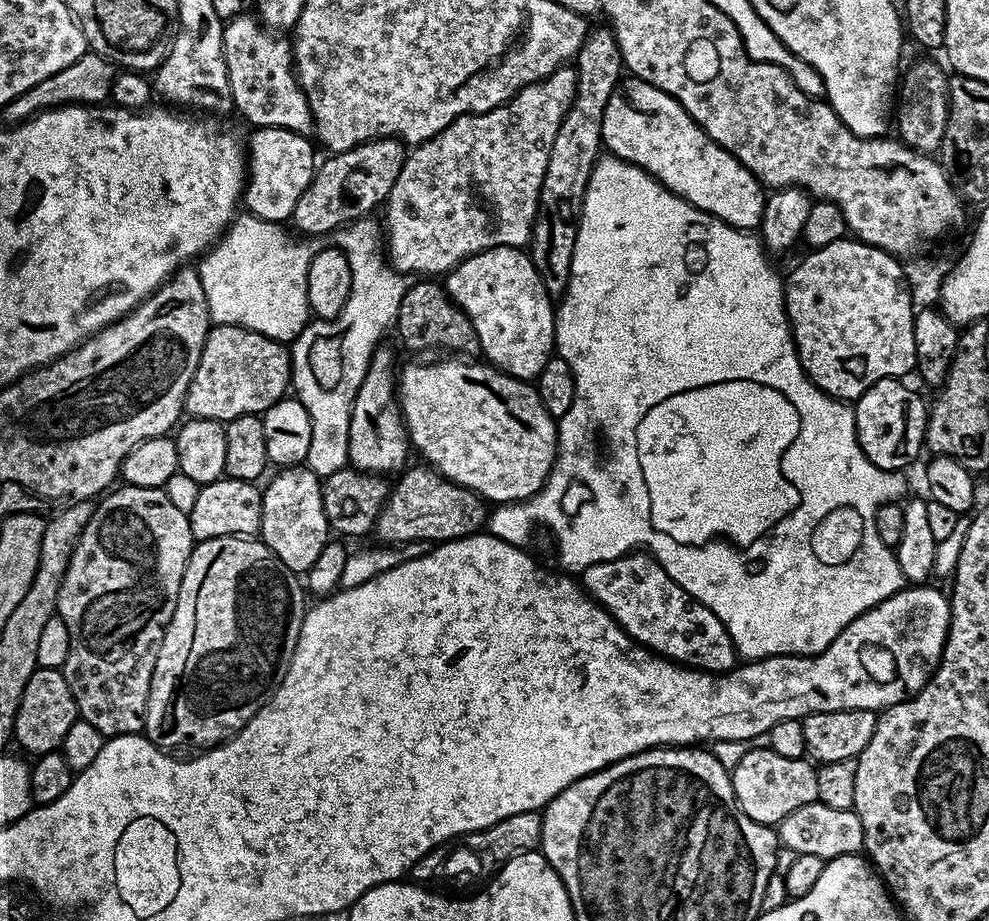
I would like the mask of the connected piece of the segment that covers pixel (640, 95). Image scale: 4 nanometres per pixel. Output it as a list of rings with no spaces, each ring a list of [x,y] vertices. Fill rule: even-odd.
[[[624,78],[602,114],[603,147],[611,155],[649,172],[676,196],[709,212],[732,228],[756,230],[764,217],[766,189],[734,154],[711,140],[704,129],[670,94],[650,82]]]

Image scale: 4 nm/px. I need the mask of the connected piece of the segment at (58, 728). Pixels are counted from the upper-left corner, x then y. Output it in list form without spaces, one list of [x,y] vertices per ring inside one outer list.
[[[37,667],[34,674],[26,682],[26,690],[22,690],[20,705],[16,711],[16,721],[12,727],[14,740],[17,740],[31,754],[55,752],[66,738],[66,730],[74,726],[78,719],[74,694],[70,694],[70,686],[66,682],[63,671],[58,668]]]

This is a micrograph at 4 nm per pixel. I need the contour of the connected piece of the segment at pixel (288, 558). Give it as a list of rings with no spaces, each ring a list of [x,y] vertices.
[[[307,466],[280,468],[277,473],[277,476],[274,477],[268,485],[263,485],[262,488],[264,497],[262,498],[262,522],[260,523],[259,535],[262,537],[264,545],[266,545],[288,569],[297,574],[306,574],[310,570],[310,566],[314,566],[314,562],[318,559],[318,554],[322,554],[322,546],[327,544],[330,539],[328,519],[326,518],[324,507],[322,506],[322,480],[321,477],[315,476]]]

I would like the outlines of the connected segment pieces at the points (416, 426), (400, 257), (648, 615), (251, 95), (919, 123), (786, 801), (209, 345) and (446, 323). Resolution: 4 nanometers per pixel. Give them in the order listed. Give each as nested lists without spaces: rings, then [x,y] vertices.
[[[444,358],[437,364],[408,364],[399,369],[398,372],[398,399],[400,409],[404,414],[405,424],[408,427],[408,439],[411,447],[421,452],[423,459],[427,461],[436,471],[443,473],[448,480],[455,484],[461,484],[464,488],[474,490],[485,501],[493,505],[511,504],[513,502],[523,502],[529,496],[538,492],[541,486],[548,480],[548,475],[552,473],[553,466],[556,465],[556,450],[558,447],[558,424],[553,416],[542,406],[542,398],[536,392],[535,387],[527,380],[519,380],[513,376],[507,376],[499,368],[487,363],[471,364],[468,358]]]
[[[572,66],[559,68],[544,80],[528,84],[518,94],[511,96],[506,103],[489,112],[472,112],[469,116],[459,116],[446,130],[434,134],[426,142],[415,145],[405,155],[402,170],[398,170],[398,178],[394,182],[394,190],[390,190],[383,209],[382,228],[386,233],[386,252],[392,255],[391,267],[401,274],[447,274],[457,268],[466,258],[476,252],[485,252],[491,248],[519,248],[523,249],[532,239],[532,224],[536,220],[536,211],[540,205],[540,191],[542,178],[546,178],[546,162],[550,162],[550,146],[554,146],[554,137],[558,135],[558,126],[564,121],[564,115],[570,110],[572,100],[576,96],[576,69]]]
[[[633,550],[626,556],[619,556],[606,562],[591,564],[583,569],[582,587],[596,603],[603,606],[617,620],[620,627],[638,643],[649,648],[665,660],[675,660],[690,668],[699,668],[702,672],[731,672],[738,664],[738,653],[732,644],[730,634],[722,626],[720,619],[705,604],[698,602],[647,551]]]
[[[255,15],[233,16],[224,25],[224,57],[233,109],[256,128],[281,128],[311,137],[316,130],[310,102],[296,78],[294,44],[287,35],[263,27]]]
[[[924,60],[921,64],[907,65],[898,84],[898,95],[894,105],[894,128],[897,128],[899,139],[916,152],[925,154],[939,153],[940,143],[944,140],[944,131],[948,125],[948,82],[950,76],[944,73],[932,60]]]
[[[752,748],[736,768],[731,769],[732,789],[740,808],[754,822],[769,826],[779,825],[786,814],[794,814],[798,806],[818,801],[818,778],[816,768],[807,759],[782,758],[767,748]]]
[[[218,324],[208,329],[208,337],[202,346],[202,358],[198,362],[198,370],[194,370],[194,378],[190,382],[190,390],[184,399],[184,412],[189,417],[202,420],[218,420],[227,422],[239,416],[262,414],[274,402],[285,399],[292,378],[292,357],[287,347],[283,348],[280,340],[272,340],[269,336],[258,334],[238,324]]]
[[[420,278],[409,283],[406,294],[402,294],[400,309],[396,315],[395,331],[400,331],[404,344],[412,352],[424,352],[427,348],[445,348],[448,354],[474,354],[480,352],[478,334],[474,322],[460,309],[443,283],[435,284],[435,279]]]

